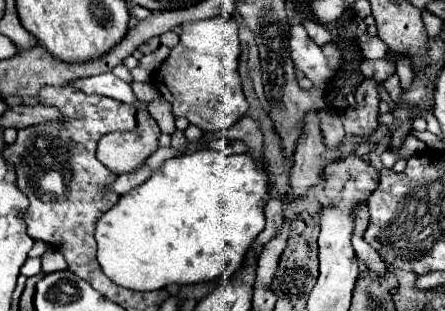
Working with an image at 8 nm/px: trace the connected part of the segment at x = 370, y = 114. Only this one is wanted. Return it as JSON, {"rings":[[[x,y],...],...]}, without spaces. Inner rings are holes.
{"rings":[[[365,79],[359,89],[355,91],[355,101],[357,107],[351,109],[349,113],[341,115],[345,133],[357,135],[357,137],[369,137],[377,127],[377,115],[379,115],[379,91],[377,91],[377,81]]]}

